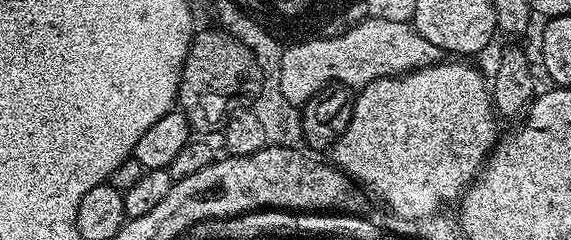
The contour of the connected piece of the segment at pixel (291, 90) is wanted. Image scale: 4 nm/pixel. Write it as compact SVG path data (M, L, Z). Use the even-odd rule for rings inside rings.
M397 21L392 23L372 22L364 23L357 31L352 31L345 39L335 39L330 43L309 43L299 46L296 43L286 47L284 59L284 93L292 101L306 100L307 103L317 95L319 91L333 85L343 85L353 89L364 87L370 81L381 79L387 75L403 75L405 71L416 71L419 67L429 67L430 64L437 62L441 58L442 52L422 33L410 31L404 26L397 26Z

